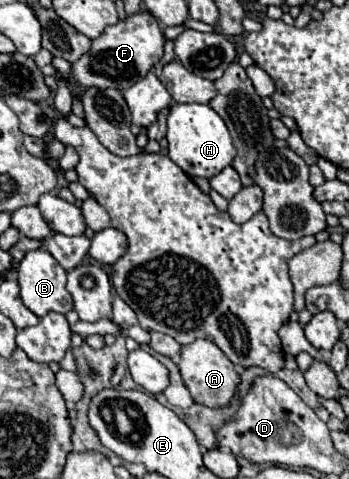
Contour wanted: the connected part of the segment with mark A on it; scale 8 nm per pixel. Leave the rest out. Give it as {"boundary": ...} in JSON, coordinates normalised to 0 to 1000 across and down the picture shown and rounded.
{"boundary":[[[559,710],[553,718],[524,722],[513,772],[519,772],[524,797],[542,810],[553,835],[564,843],[582,843],[599,852],[656,848],[668,827],[679,823],[679,806],[691,797],[685,781],[673,772],[673,760],[662,760],[662,752],[650,752],[650,743],[639,743],[639,735],[628,735],[628,727],[616,727],[616,718],[605,718],[599,710]]]}

